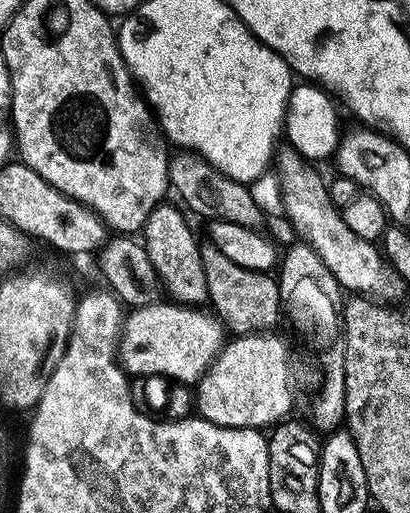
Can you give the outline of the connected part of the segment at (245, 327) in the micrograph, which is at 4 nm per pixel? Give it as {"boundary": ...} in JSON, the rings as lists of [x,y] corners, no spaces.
{"boundary":[[[211,242],[200,249],[202,266],[206,270],[206,286],[208,299],[215,315],[223,322],[229,333],[237,337],[254,336],[263,333],[275,333],[280,318],[285,315],[279,283],[271,275],[254,270],[246,270],[238,266],[238,262],[230,262],[222,250],[218,250]]]}

